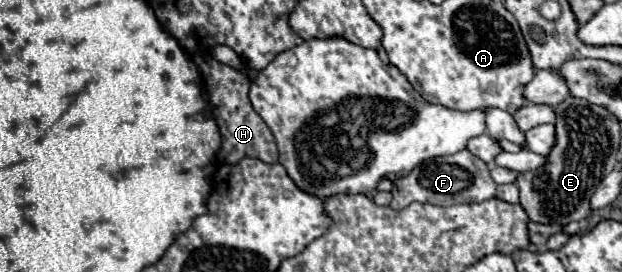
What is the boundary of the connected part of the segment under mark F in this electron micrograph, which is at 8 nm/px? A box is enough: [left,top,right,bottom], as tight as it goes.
[393,149,519,209]

